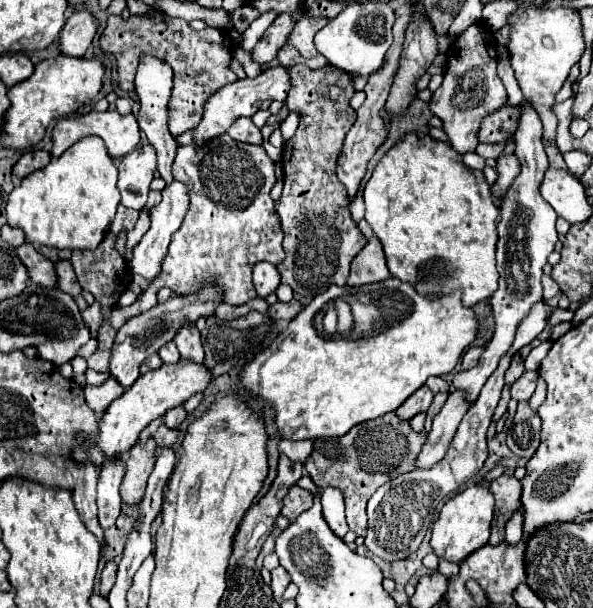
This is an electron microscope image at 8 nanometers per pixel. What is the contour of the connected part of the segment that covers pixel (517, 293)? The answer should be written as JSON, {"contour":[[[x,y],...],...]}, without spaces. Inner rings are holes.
{"contour":[[[523,102],[523,116],[513,138],[517,144],[515,156],[521,160],[521,172],[517,174],[517,180],[509,186],[509,192],[505,192],[505,196],[501,198],[501,220],[497,224],[497,230],[499,230],[497,270],[501,276],[499,276],[499,288],[491,296],[491,308],[495,314],[495,334],[493,334],[493,340],[487,344],[485,352],[481,354],[479,364],[471,370],[461,370],[453,376],[453,388],[457,392],[463,392],[463,398],[469,404],[477,400],[481,386],[497,368],[499,358],[509,350],[517,324],[525,318],[525,314],[531,310],[535,302],[543,300],[541,296],[543,266],[547,264],[547,256],[553,252],[557,242],[557,230],[555,230],[557,214],[543,200],[539,192],[541,180],[547,170],[547,154],[541,142],[543,126],[537,112],[527,102]]]}

